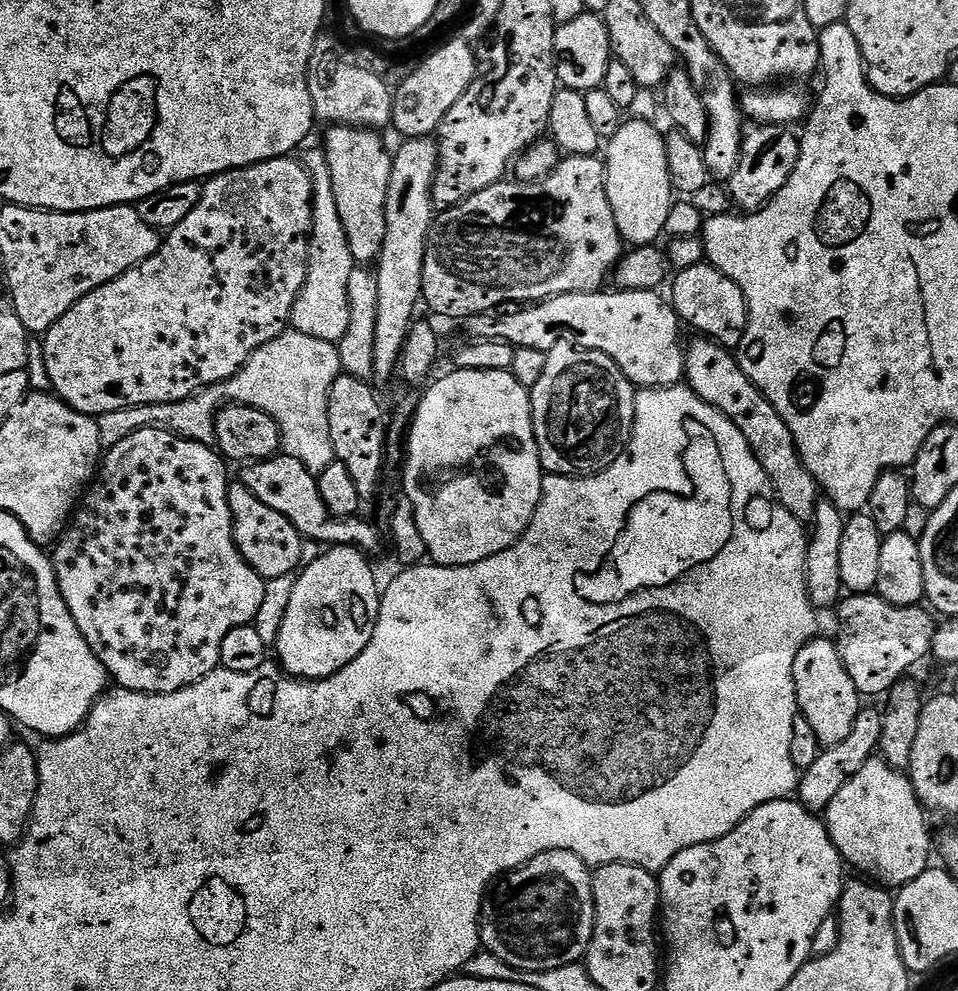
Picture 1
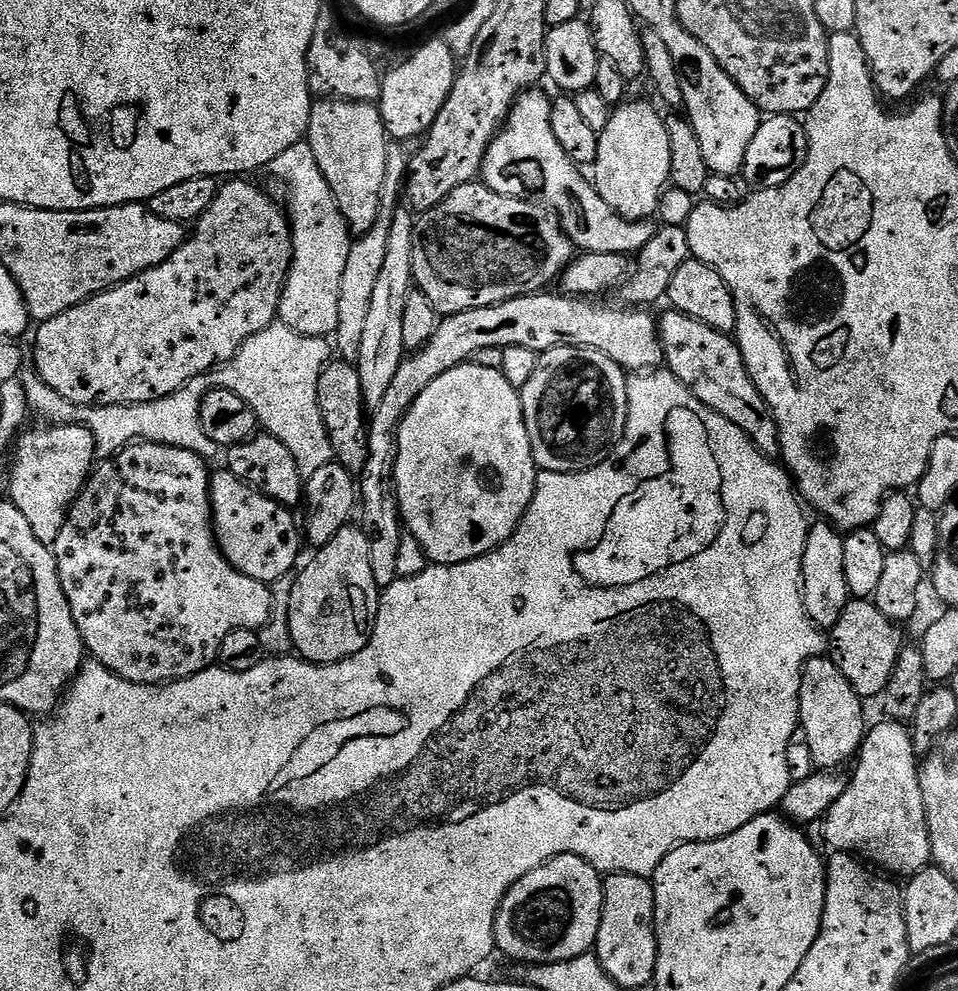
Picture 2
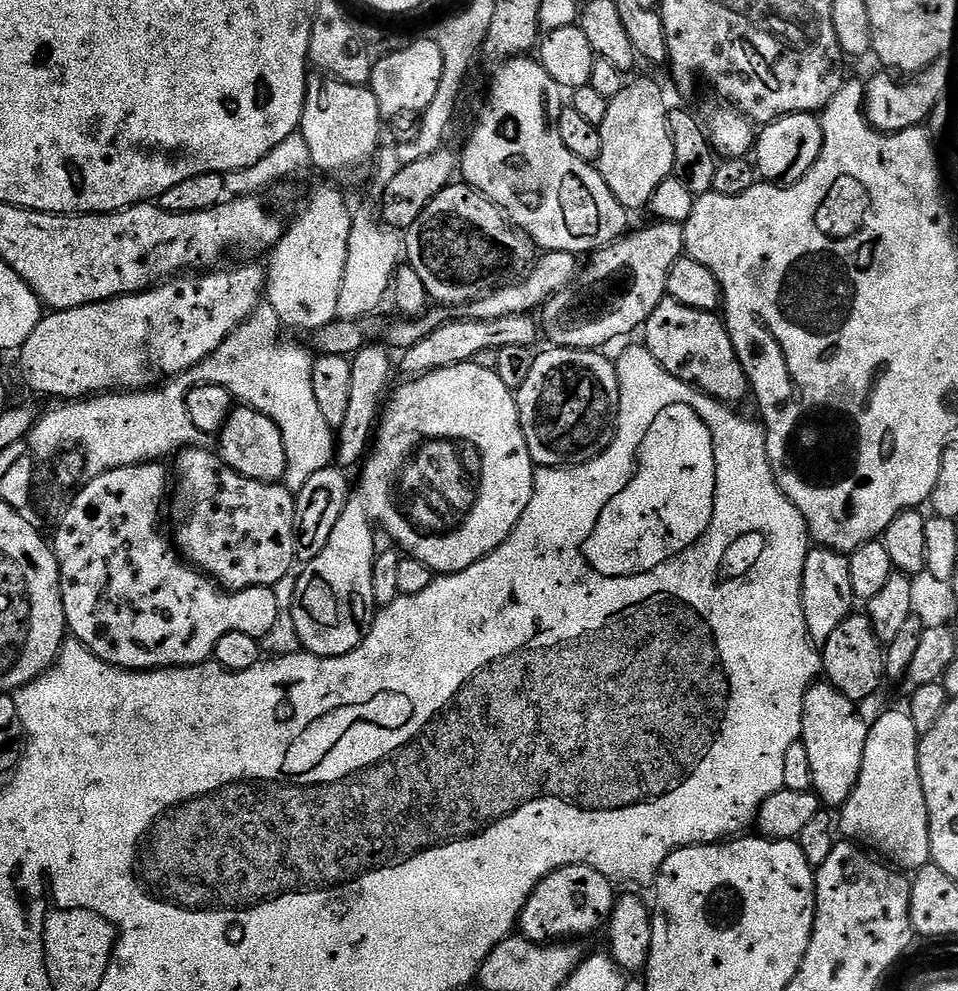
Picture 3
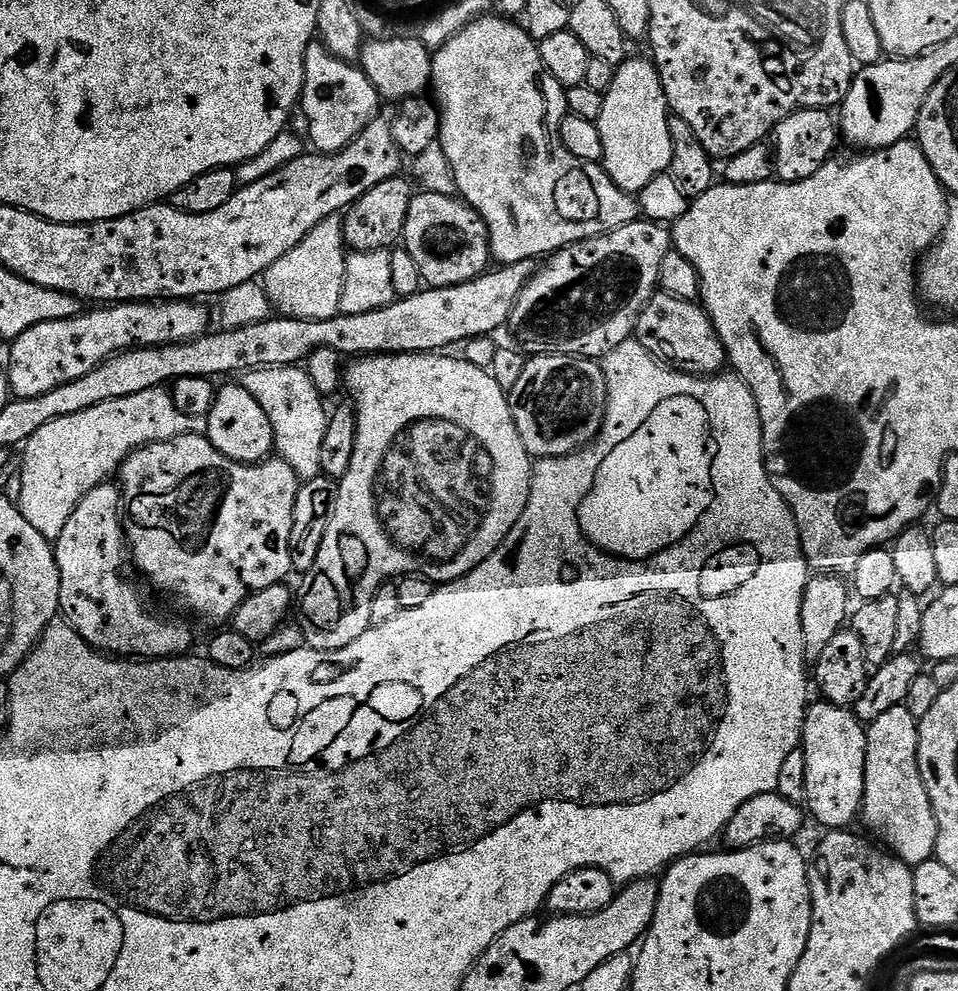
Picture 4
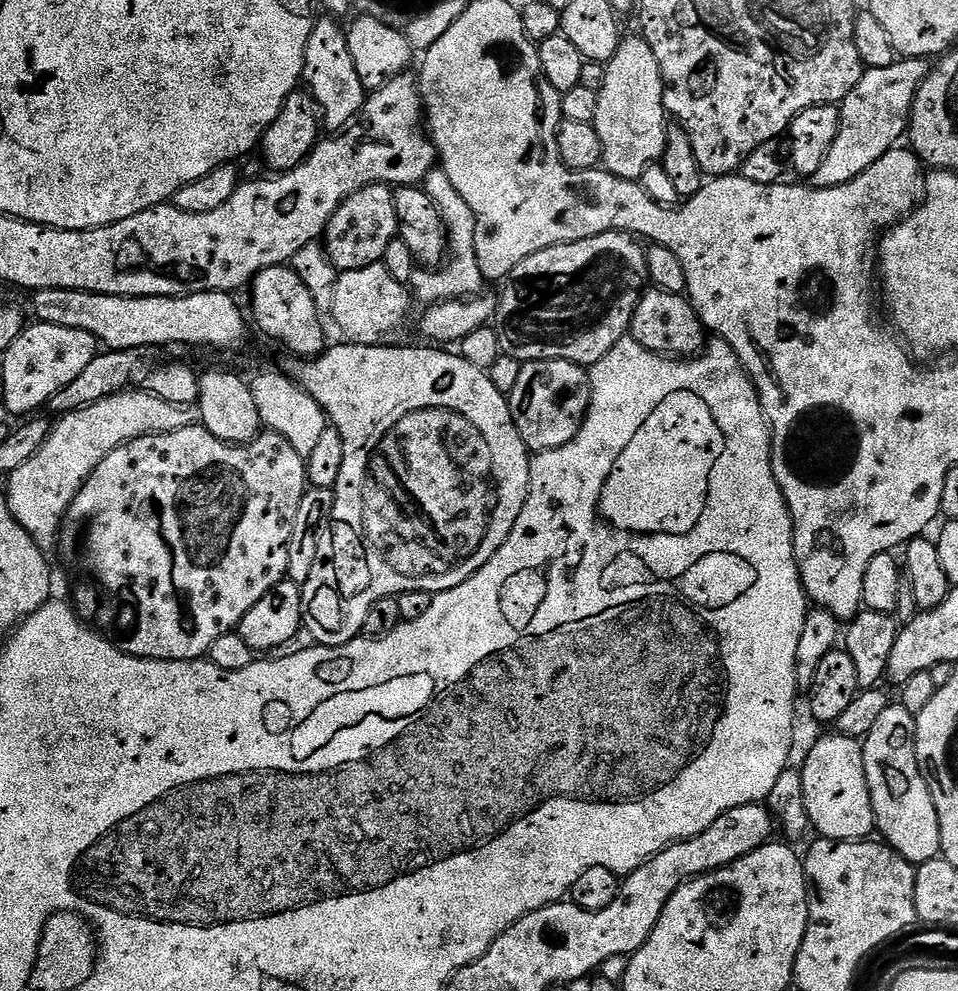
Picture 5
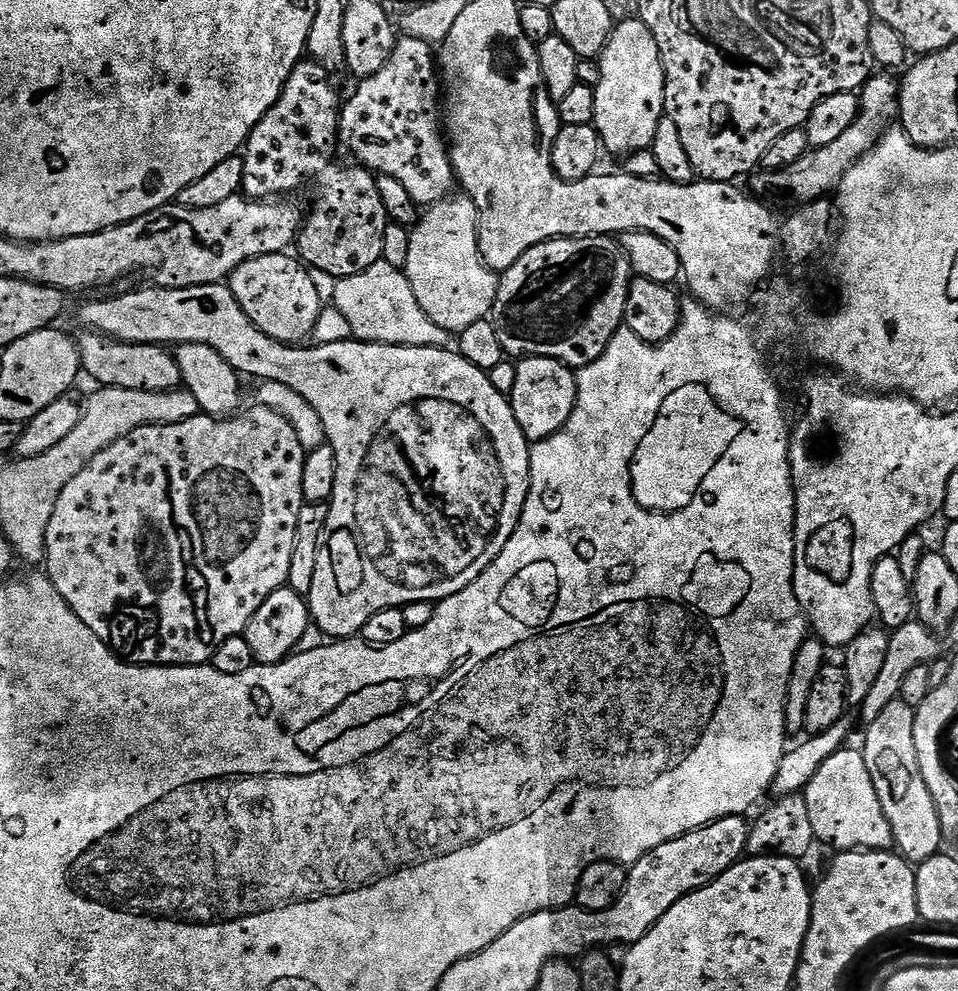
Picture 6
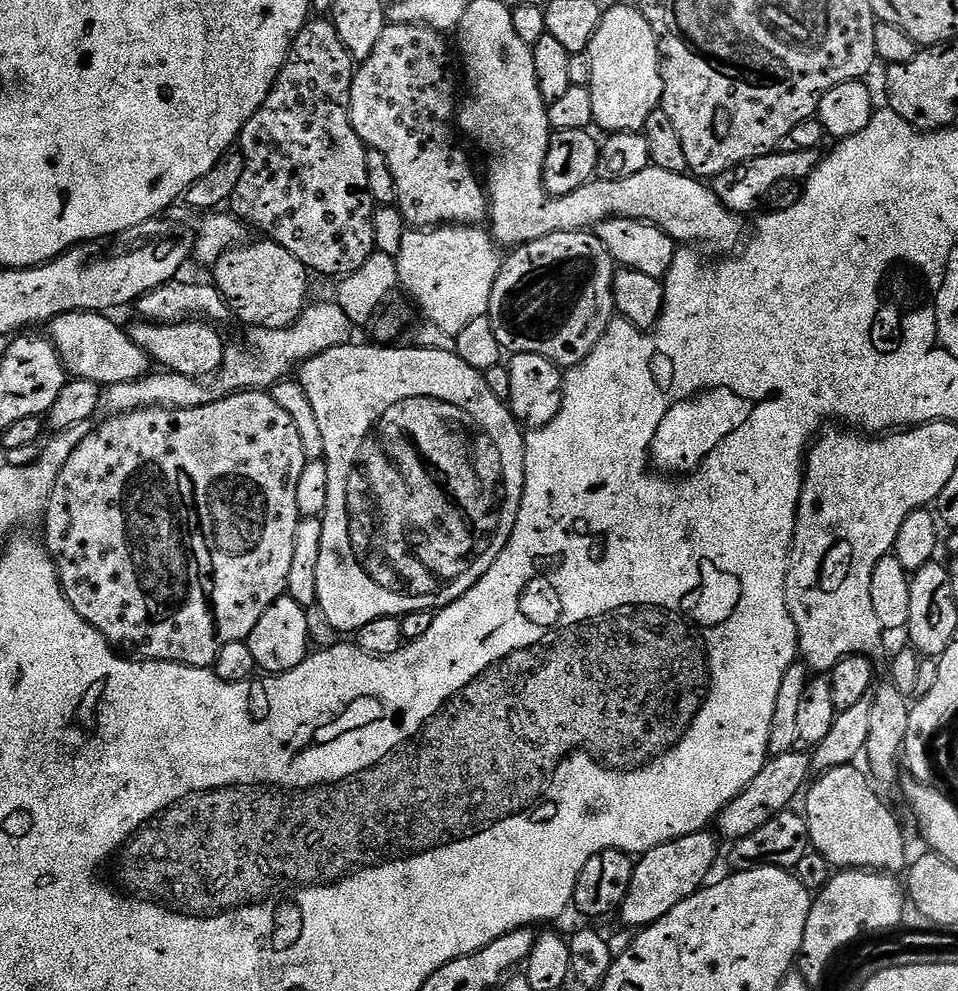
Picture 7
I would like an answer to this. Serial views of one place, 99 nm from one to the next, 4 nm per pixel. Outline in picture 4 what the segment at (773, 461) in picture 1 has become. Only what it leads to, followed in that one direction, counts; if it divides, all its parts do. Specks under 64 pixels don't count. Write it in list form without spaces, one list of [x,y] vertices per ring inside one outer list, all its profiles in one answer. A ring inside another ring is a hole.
[[[660,290],[642,310],[634,338],[661,364],[688,376],[711,378],[725,371],[728,355],[714,330],[714,322],[695,300],[674,298]]]

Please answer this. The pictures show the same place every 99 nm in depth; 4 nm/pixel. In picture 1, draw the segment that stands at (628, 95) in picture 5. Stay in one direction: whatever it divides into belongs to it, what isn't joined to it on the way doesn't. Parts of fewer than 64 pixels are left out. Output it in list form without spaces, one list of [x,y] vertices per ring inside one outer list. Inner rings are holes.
[[[628,118],[620,125],[618,134],[607,141],[608,156],[604,169],[606,194],[610,198],[610,210],[614,210],[614,222],[620,231],[621,241],[625,245],[656,244],[664,236],[666,217],[674,203],[664,138],[665,133],[659,132],[654,125]]]

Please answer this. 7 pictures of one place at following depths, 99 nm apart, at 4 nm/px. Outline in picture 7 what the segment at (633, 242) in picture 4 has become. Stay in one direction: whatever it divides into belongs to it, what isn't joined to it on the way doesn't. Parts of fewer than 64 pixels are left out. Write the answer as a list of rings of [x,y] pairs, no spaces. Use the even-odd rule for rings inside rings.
[[[581,230],[578,232],[555,232],[537,240],[531,240],[528,244],[519,245],[515,250],[509,252],[512,253],[509,256],[507,253],[500,265],[500,273],[494,282],[494,294],[490,294],[490,306],[488,307],[487,314],[494,326],[494,334],[498,337],[498,342],[509,353],[525,352],[526,354],[538,354],[564,370],[570,369],[576,364],[581,364],[594,350],[594,346],[598,346],[602,334],[606,334],[606,330],[610,326],[610,322],[613,320],[614,313],[616,312],[612,287],[614,286],[618,265],[613,260],[610,250],[606,250],[606,246],[602,246],[602,242],[596,237],[595,231]]]

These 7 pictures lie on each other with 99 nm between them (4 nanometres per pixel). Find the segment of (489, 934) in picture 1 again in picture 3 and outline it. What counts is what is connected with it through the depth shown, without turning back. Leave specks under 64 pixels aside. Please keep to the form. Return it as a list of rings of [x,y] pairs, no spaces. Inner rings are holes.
[[[585,864],[555,868],[549,876],[542,878],[542,882],[538,882],[538,886],[530,894],[518,921],[519,935],[535,944],[550,944],[580,938],[576,936],[588,936],[591,932],[598,931],[599,928],[601,931],[611,918],[618,899],[618,892],[612,888],[615,888],[613,881],[606,879],[602,874],[598,874],[598,870]]]

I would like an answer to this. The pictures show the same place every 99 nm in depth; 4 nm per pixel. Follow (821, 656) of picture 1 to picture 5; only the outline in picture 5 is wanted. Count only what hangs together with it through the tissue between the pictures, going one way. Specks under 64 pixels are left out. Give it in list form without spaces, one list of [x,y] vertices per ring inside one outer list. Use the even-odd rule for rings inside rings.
[[[831,735],[822,737],[809,750],[800,768],[808,823],[826,840],[867,840],[877,831],[877,826],[870,786],[866,782],[863,743],[855,736]]]

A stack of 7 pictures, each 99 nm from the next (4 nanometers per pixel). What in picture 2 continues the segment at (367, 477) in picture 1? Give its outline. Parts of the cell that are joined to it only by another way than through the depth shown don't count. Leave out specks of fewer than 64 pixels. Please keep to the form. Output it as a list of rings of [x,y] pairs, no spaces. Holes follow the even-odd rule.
[[[332,362],[324,369],[318,382],[318,406],[322,410],[322,422],[328,431],[335,463],[348,472],[360,473],[362,466],[366,466],[368,453],[368,420],[362,398],[362,381],[351,363]]]

